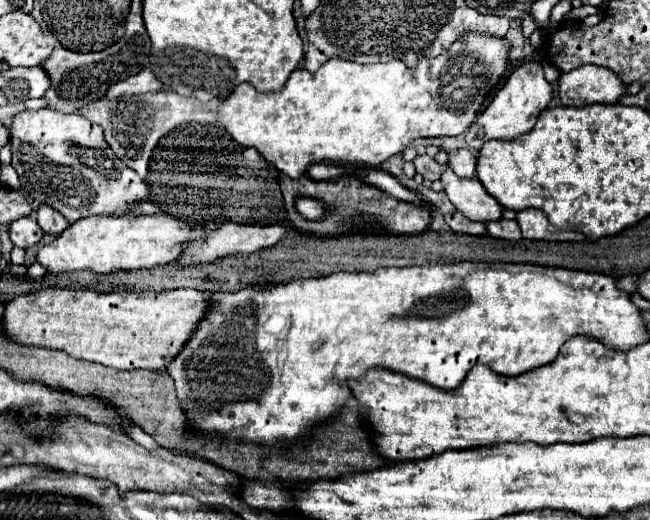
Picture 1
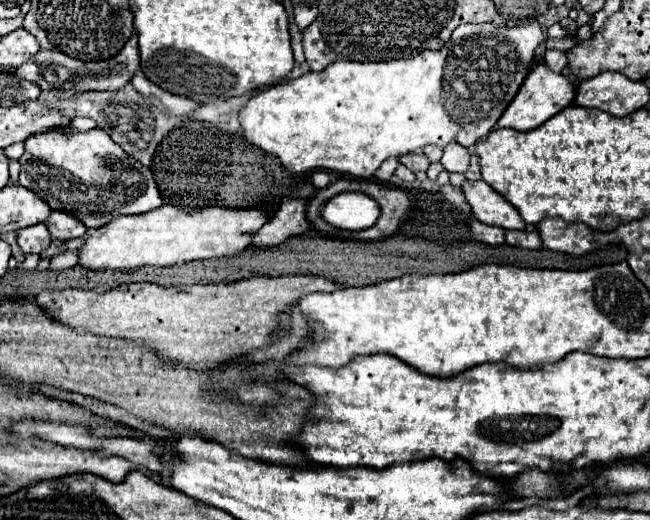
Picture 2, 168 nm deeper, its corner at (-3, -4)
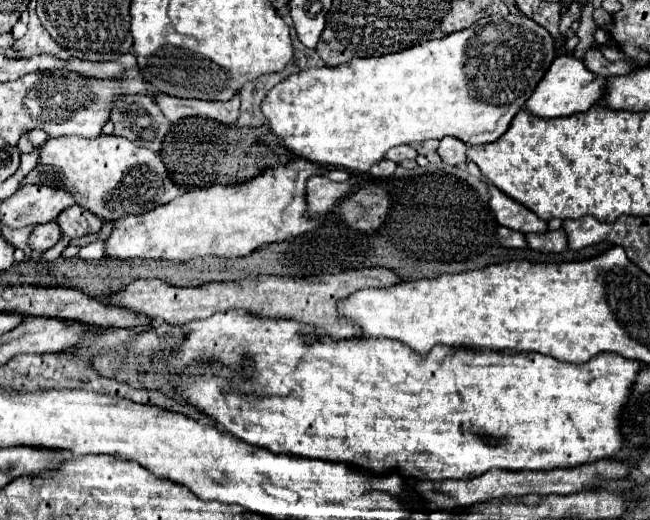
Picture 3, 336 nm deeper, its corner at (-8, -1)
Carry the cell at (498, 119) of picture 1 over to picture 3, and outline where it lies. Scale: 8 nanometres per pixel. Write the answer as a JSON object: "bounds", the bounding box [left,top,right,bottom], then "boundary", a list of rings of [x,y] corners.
{"bounds":[526,53,606,117],"boundary":[[[564,53],[554,59],[534,95],[526,103],[526,109],[536,117],[568,117],[594,107],[604,97],[602,91],[606,91],[606,79],[588,71],[582,59],[574,57],[572,53]]]}

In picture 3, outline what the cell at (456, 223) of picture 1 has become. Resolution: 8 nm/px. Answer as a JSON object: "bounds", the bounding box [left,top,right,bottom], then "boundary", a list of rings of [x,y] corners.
{"bounds":[498,227,526,249],"boundary":[[[498,227],[498,241],[504,247],[516,247],[516,249],[526,247],[526,237],[522,233],[512,231],[512,229],[506,229],[506,227]]]}

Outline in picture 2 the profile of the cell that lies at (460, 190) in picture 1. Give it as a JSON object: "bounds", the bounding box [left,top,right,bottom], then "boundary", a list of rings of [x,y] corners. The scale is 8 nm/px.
{"bounds":[461,180,525,230],"boundary":[[[465,180],[461,184],[461,190],[465,194],[465,200],[471,206],[473,216],[479,222],[499,226],[505,230],[525,228],[525,222],[521,220],[519,212],[509,202],[505,202],[503,196],[493,192],[493,188],[489,188],[489,184],[485,184],[483,180],[477,180],[477,182]]]}

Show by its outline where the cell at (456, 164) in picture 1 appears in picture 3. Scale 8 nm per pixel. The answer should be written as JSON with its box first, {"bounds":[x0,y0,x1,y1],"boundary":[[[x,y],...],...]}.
{"bounds":[438,137,468,165],"boundary":[[[444,137],[440,141],[440,147],[438,147],[438,155],[442,157],[442,161],[450,163],[450,165],[460,165],[460,163],[466,163],[468,157],[466,157],[466,145],[462,141],[458,141],[456,137]]]}

